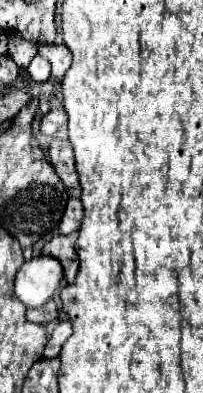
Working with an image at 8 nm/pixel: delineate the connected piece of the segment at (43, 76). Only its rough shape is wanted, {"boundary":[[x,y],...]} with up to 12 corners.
{"boundary":[[40,55],[28,65],[28,75],[36,83],[50,79],[48,61]]}

